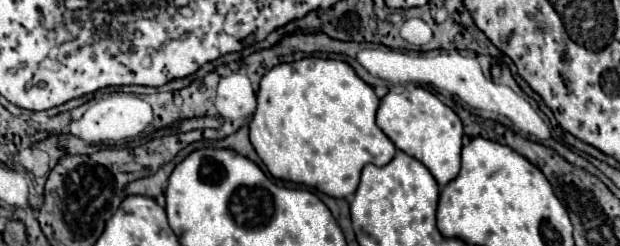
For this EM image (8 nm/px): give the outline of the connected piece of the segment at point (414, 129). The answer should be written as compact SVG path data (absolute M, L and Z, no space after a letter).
M414 89L404 93L390 91L378 109L378 127L396 145L396 149L416 157L440 185L452 181L460 171L460 151L462 151L462 121L458 115L446 107L438 97L426 89Z

